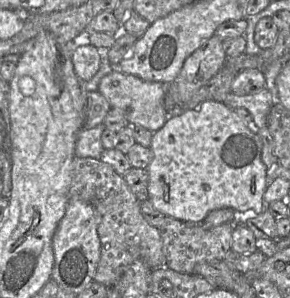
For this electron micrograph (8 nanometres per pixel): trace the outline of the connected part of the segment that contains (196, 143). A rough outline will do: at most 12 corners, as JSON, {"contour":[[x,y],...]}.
{"contour":[[205,101],[153,133],[149,199],[201,224],[265,210],[262,142]]}

